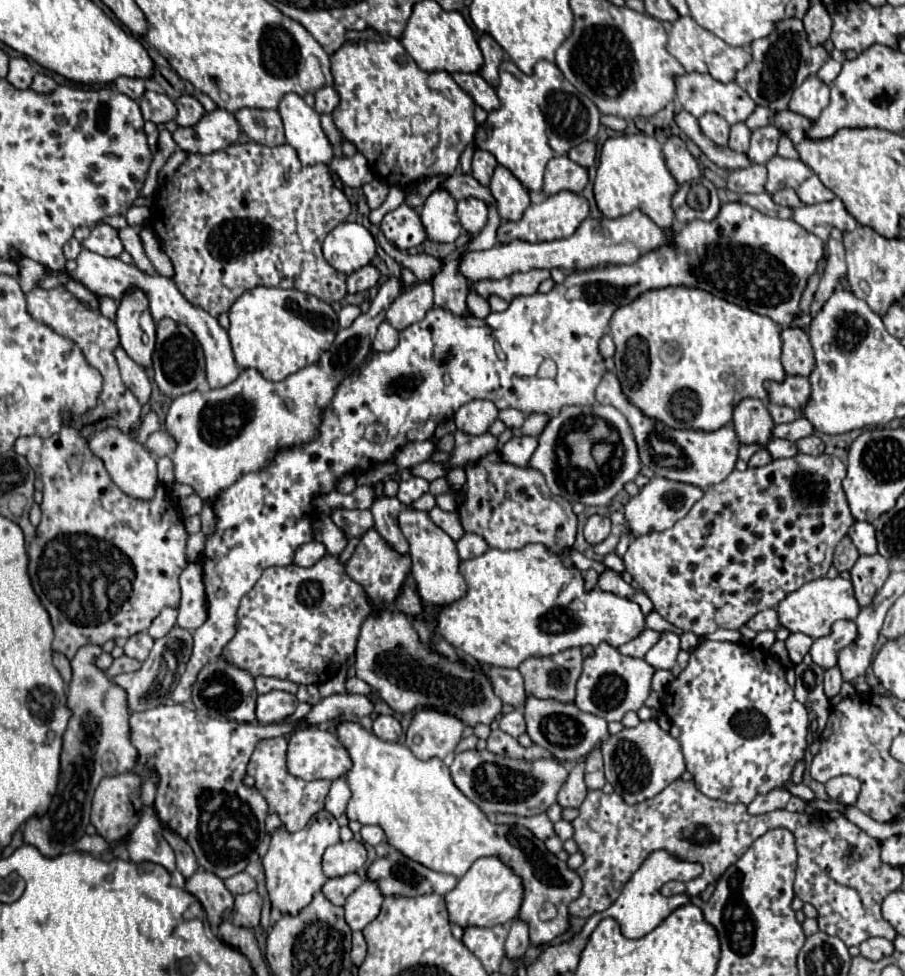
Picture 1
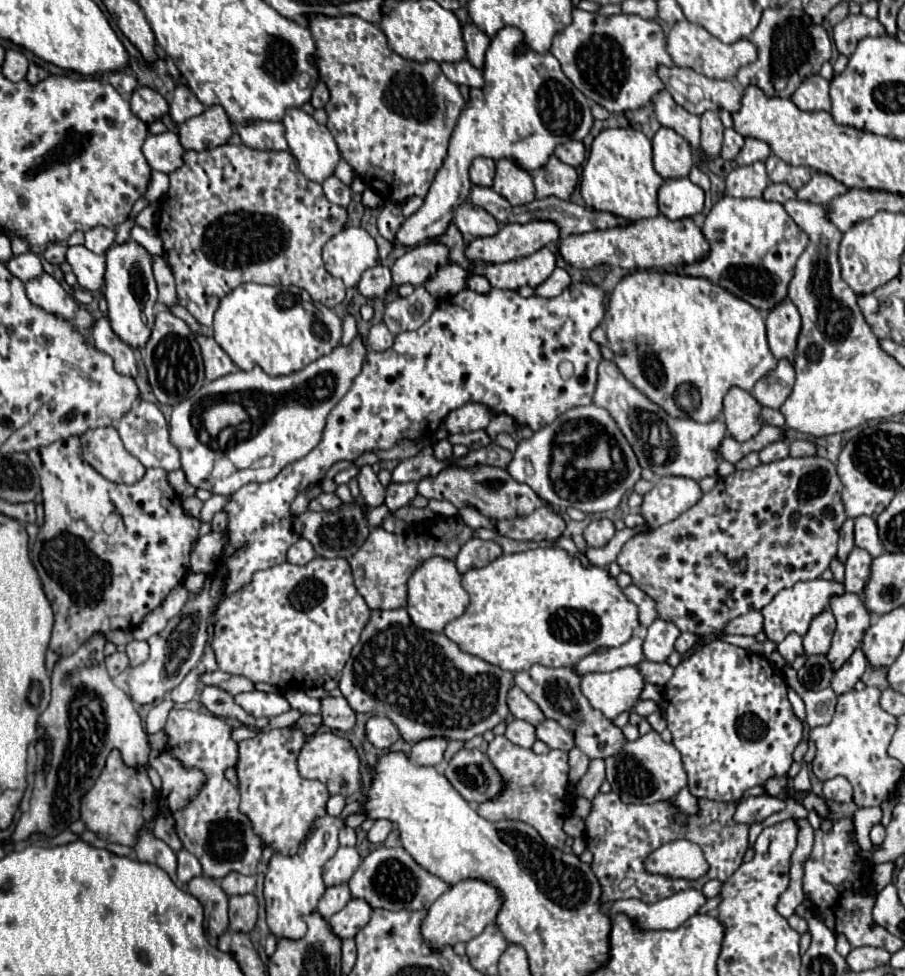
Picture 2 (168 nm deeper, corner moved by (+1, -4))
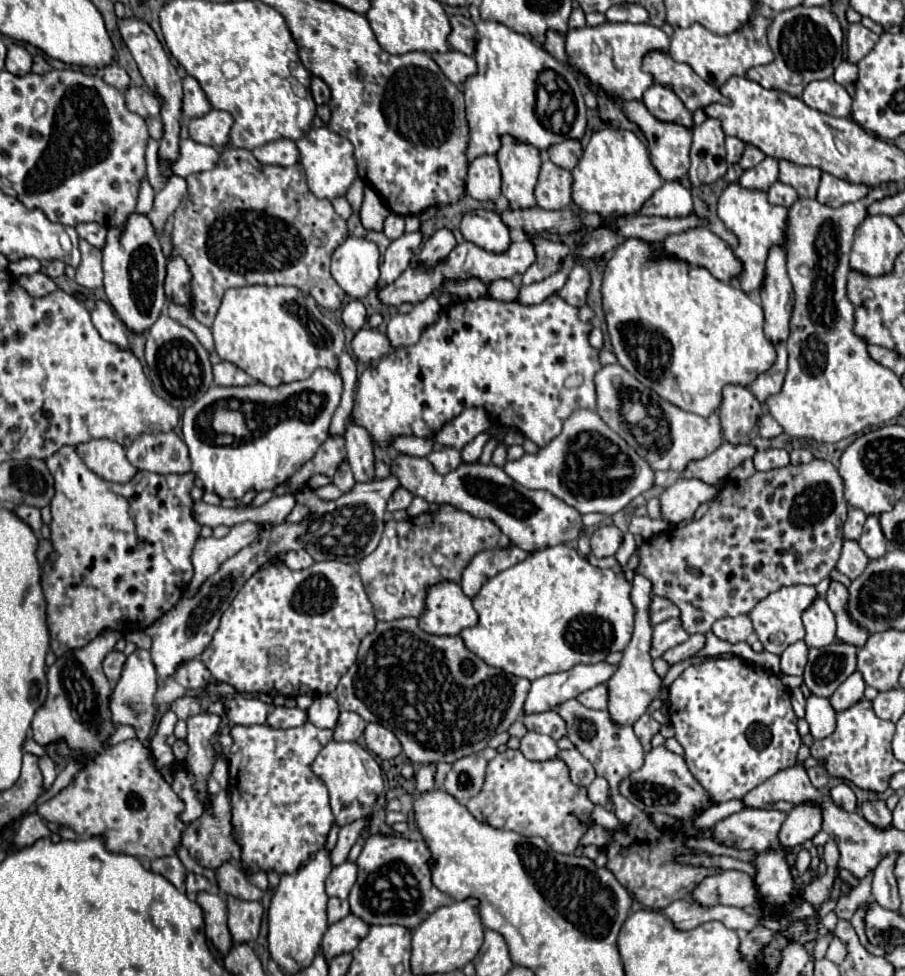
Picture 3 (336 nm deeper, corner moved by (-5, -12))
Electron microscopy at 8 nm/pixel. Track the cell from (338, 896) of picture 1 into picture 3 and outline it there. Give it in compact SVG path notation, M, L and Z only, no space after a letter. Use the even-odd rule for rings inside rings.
M338 897L328 899L328 923L330 925L344 919L348 913L350 913L350 905L348 905L346 899L344 901L340 901Z

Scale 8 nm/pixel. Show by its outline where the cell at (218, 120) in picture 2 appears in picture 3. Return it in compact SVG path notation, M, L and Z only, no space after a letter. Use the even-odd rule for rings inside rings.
M212 109L204 117L188 121L190 139L196 143L202 143L202 145L210 145L218 151L224 145L228 145L230 129L232 129L232 115L228 111Z

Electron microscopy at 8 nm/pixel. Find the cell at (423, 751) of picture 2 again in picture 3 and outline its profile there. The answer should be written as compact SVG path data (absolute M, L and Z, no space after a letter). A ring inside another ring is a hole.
M436 763L432 765L422 765L420 771L416 773L416 789L420 793L432 791L434 789L434 775L436 775Z

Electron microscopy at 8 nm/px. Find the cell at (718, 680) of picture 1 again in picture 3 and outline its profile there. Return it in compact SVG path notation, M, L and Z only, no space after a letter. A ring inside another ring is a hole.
M740 657L710 659L684 669L672 683L668 701L670 723L676 729L676 741L684 747L686 765L696 781L704 787L712 803L742 799L748 791L776 775L780 769L796 765L796 753L802 745L796 729L798 717L790 705L790 691L774 673L746 663Z

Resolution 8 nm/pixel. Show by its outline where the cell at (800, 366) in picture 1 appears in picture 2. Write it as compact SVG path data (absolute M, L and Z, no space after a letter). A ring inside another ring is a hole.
M786 297L768 311L766 337L774 357L790 357L794 363L794 341L798 339L800 313L794 303Z

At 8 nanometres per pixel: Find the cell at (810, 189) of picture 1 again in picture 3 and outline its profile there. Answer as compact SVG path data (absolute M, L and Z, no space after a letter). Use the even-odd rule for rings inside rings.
M822 173L816 199L828 207L842 207L846 203L860 201L862 197L868 195L868 191L870 189L866 185L854 185L854 183L842 181L830 173Z

